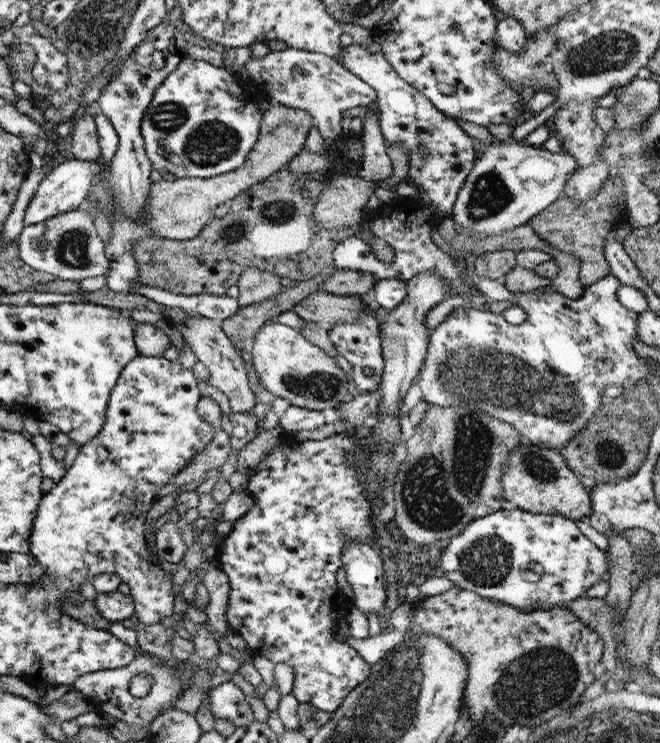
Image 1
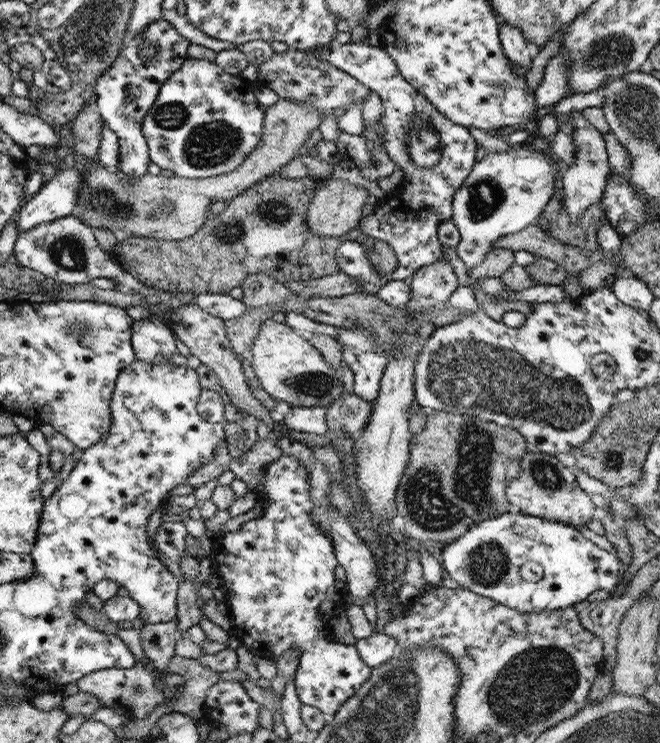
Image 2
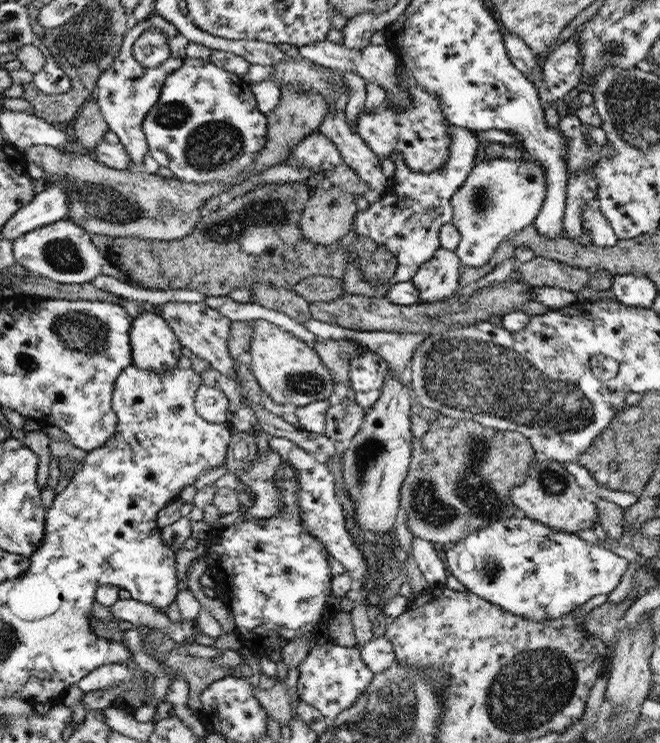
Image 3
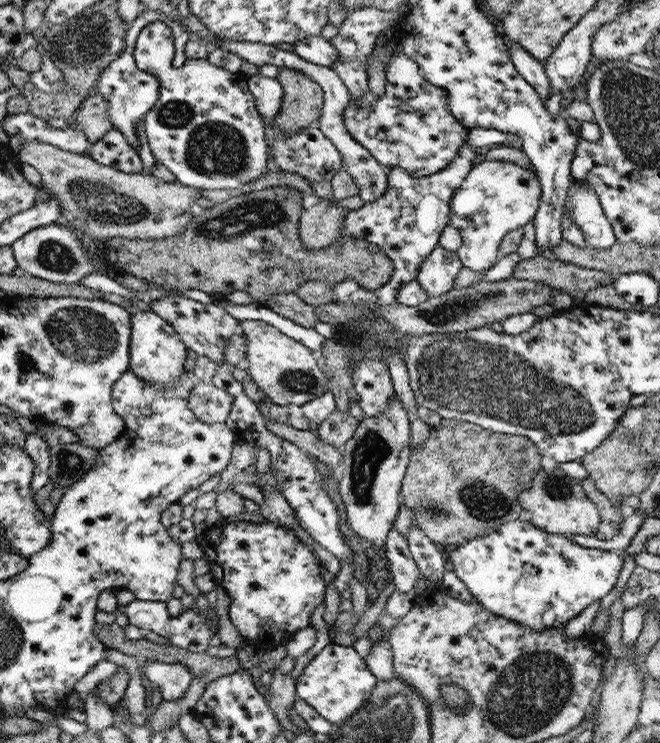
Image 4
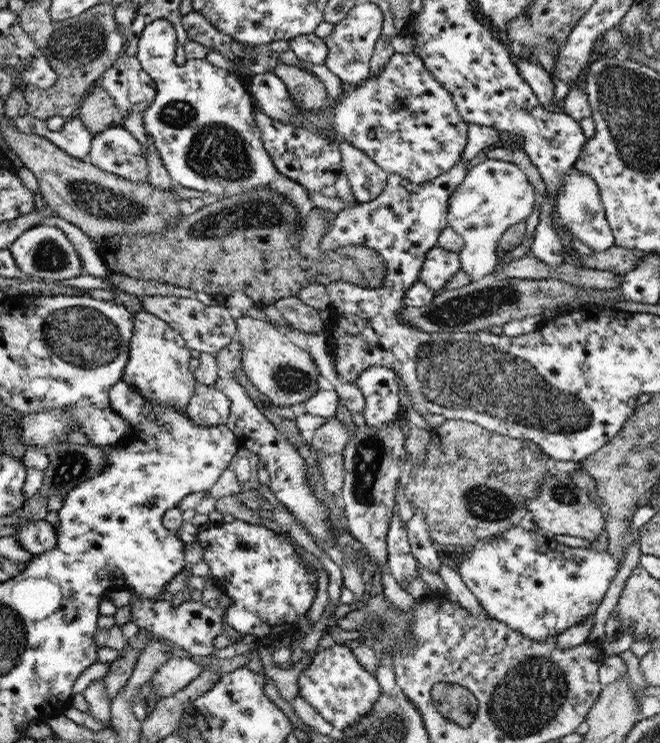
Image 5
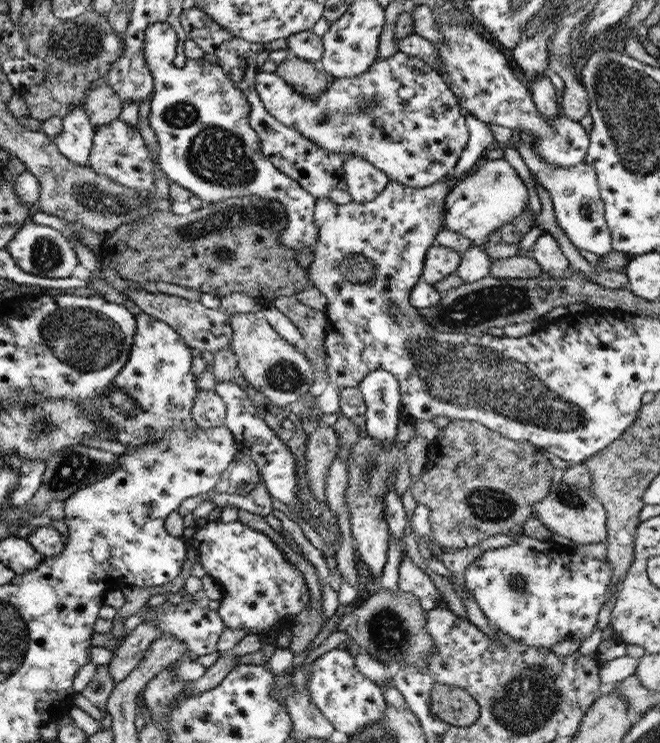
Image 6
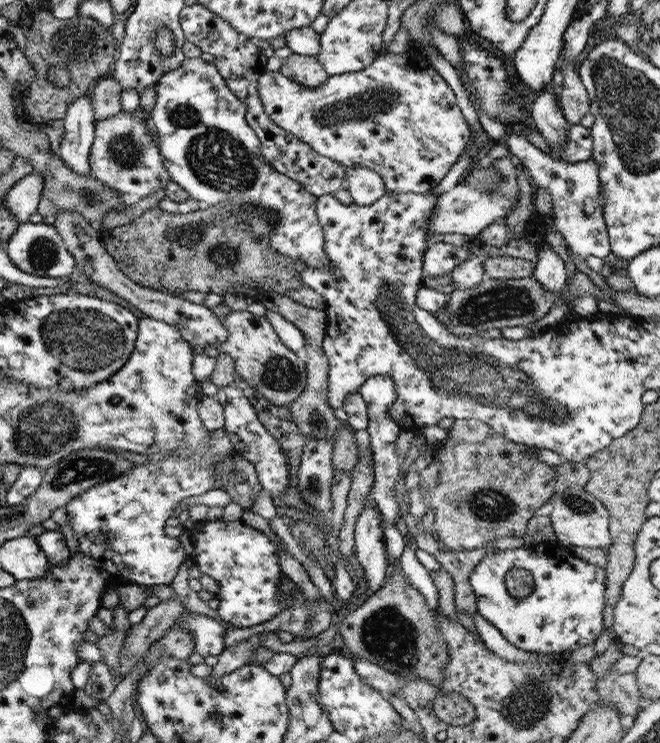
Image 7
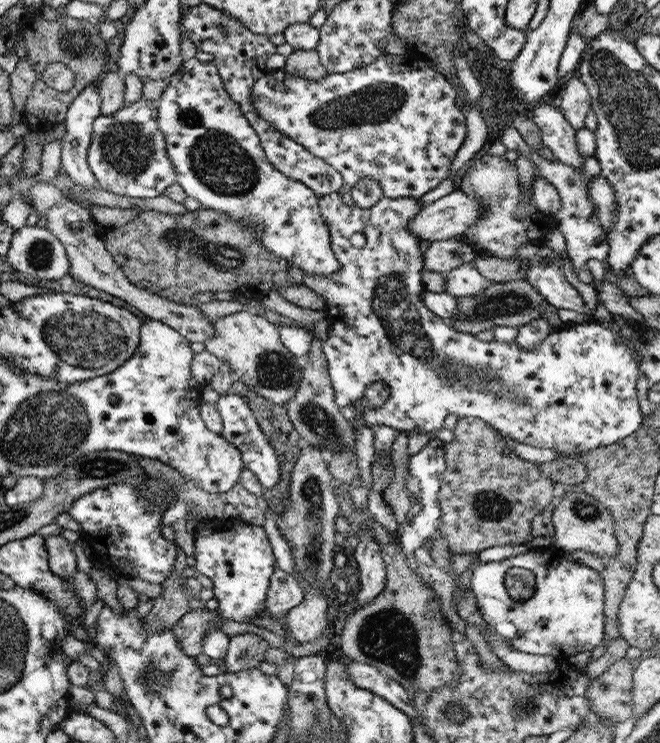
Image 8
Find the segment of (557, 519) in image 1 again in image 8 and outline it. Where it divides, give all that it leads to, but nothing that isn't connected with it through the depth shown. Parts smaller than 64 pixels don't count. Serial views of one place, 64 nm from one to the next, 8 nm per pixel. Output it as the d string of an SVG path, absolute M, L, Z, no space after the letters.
M555 545L531 549L501 562L476 566L470 590L481 618L516 651L559 660L562 656L573 657L578 653L591 652L604 639L605 590L600 572L575 562L570 552Z

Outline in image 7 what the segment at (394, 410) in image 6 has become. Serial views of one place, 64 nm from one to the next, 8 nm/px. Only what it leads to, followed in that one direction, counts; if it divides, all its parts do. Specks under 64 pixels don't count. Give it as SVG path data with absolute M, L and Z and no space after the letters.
M377 374L366 379L366 382L360 388L360 395L367 404L367 415L369 423L367 430L370 433L370 442L372 443L373 467L375 473L375 482L371 489L371 496L377 504L377 508L382 512L382 519L386 522L396 525L396 521L400 518L400 507L395 495L395 484L399 480L399 469L403 459L395 453L395 442L402 428L398 426L389 414L390 405L398 398L396 395L395 381L387 374Z

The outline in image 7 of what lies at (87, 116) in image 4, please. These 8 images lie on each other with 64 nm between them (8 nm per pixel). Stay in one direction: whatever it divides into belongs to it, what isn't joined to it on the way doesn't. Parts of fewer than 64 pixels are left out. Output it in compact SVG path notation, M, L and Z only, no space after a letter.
M105 76L98 81L90 93L94 106L94 122L106 120L121 112L120 94L123 89L123 86L112 76Z

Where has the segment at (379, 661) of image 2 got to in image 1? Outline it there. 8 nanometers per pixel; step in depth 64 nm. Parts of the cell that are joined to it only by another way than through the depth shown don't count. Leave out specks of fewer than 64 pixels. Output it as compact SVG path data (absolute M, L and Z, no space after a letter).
M403 603L392 614L390 621L393 626L392 632L384 631L378 636L364 639L354 639L350 636L345 643L352 645L352 648L362 656L362 659L372 666L394 651L402 649L412 620L414 620L414 606Z

